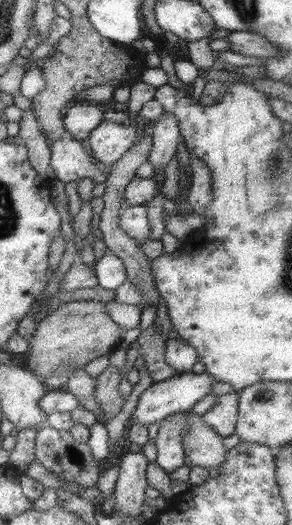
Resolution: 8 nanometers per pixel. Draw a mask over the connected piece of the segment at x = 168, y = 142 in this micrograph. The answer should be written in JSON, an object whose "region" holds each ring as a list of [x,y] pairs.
{"region":[[[164,113],[155,123],[153,149],[149,156],[152,167],[156,170],[166,168],[172,158],[177,156],[181,140],[183,138],[178,120],[171,113]]]}

